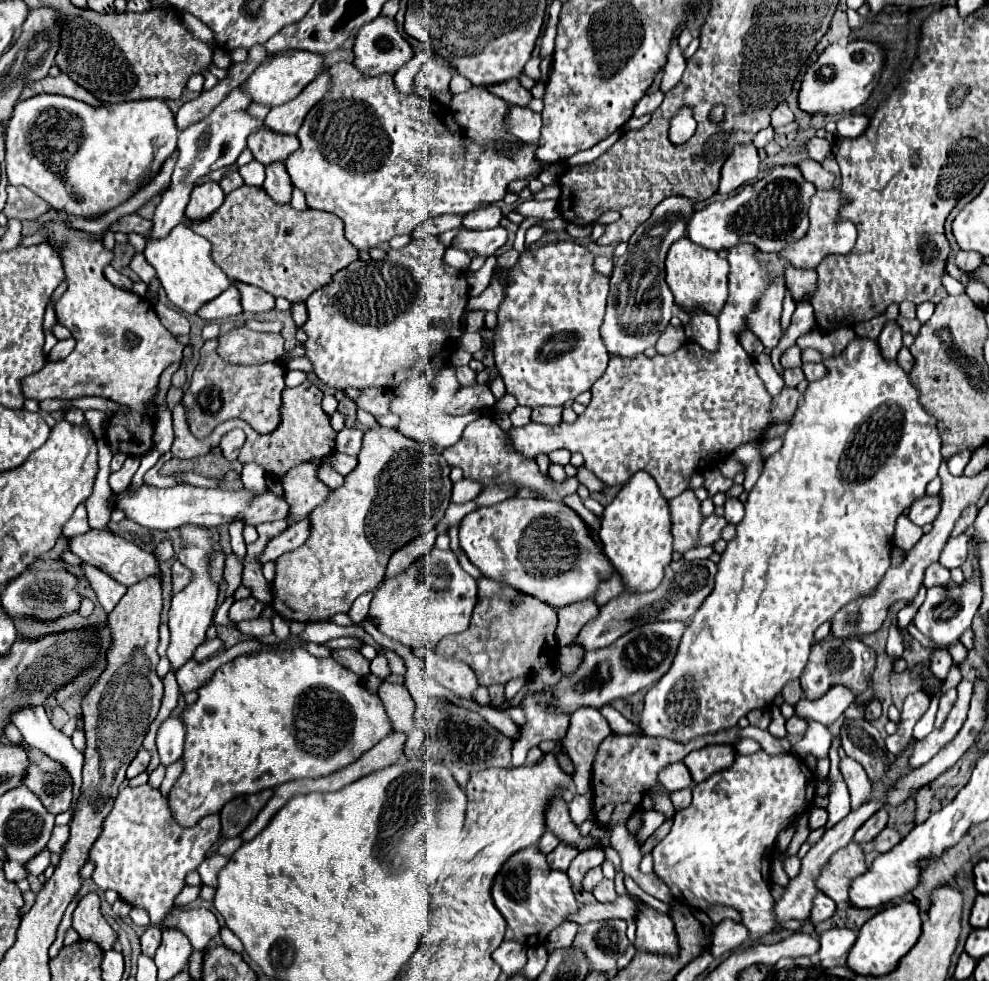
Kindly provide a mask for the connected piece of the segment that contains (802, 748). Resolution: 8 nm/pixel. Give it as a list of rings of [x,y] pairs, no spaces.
[[[807,720],[808,729],[801,742],[795,744],[793,754],[795,756],[815,756],[817,760],[827,758],[829,756],[829,748],[831,748],[831,734],[829,728],[823,724],[817,724],[814,720]]]

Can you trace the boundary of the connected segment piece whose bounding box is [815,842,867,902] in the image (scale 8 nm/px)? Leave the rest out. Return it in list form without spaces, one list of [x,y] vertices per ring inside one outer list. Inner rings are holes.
[[[851,842],[847,848],[841,848],[839,852],[835,852],[835,856],[831,856],[815,884],[823,894],[833,898],[835,902],[847,902],[851,882],[865,870],[867,866],[863,850],[859,844]]]

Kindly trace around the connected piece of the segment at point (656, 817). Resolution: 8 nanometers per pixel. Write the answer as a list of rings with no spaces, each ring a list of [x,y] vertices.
[[[643,812],[643,818],[645,818],[645,826],[643,826],[643,836],[639,836],[639,842],[645,842],[645,838],[649,838],[665,820],[667,816],[663,812]]]

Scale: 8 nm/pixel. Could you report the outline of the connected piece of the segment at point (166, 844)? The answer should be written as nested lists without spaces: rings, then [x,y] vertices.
[[[151,784],[135,788],[127,786],[117,794],[113,810],[103,820],[103,830],[87,854],[89,860],[95,864],[91,878],[101,890],[115,890],[121,896],[121,900],[129,902],[131,906],[147,910],[151,924],[159,924],[163,916],[173,908],[177,894],[187,886],[185,882],[187,872],[197,870],[197,866],[207,858],[209,850],[219,842],[219,838],[221,838],[219,814],[207,814],[195,826],[187,828],[175,820],[169,806],[169,796],[163,794],[159,788],[153,788]]]

